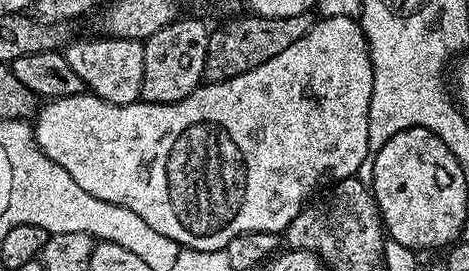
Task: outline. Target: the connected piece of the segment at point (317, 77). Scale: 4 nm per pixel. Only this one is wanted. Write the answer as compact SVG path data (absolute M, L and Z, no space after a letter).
M322 17L315 20L308 35L304 35L304 39L296 39L292 47L284 47L284 51L268 59L268 63L260 63L260 67L229 77L227 81L211 80L209 83L203 83L183 101L161 105L155 101L139 99L133 105L117 105L95 96L90 91L72 94L71 97L55 97L47 104L50 106L43 113L41 110L37 114L38 125L33 126L34 140L43 153L48 154L57 165L64 167L76 179L76 183L80 183L84 191L90 192L96 199L130 208L156 231L162 232L187 250L200 252L225 250L226 246L232 243L232 239L256 231L281 234L311 200L310 189L318 189L321 185L333 186L335 183L345 181L347 177L355 176L359 172L358 168L365 161L367 164L371 156L370 104L374 90L374 67L373 59L370 58L370 43L366 39L366 30L358 24L359 22L353 17Z

